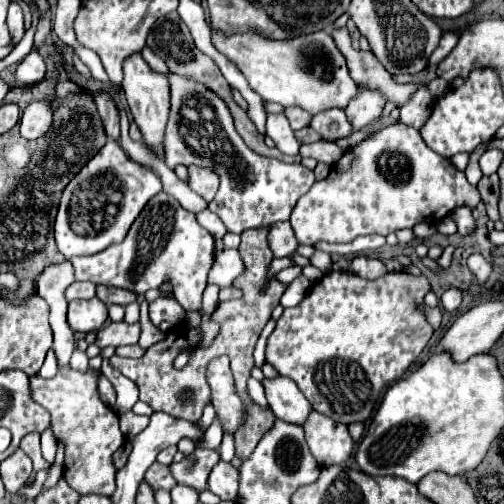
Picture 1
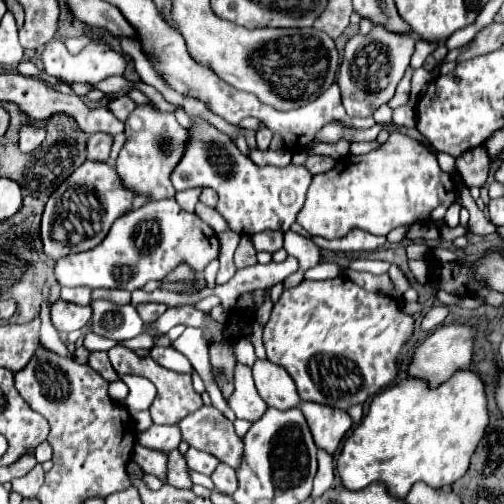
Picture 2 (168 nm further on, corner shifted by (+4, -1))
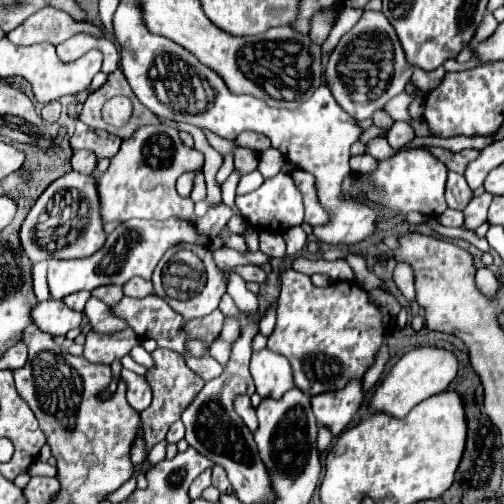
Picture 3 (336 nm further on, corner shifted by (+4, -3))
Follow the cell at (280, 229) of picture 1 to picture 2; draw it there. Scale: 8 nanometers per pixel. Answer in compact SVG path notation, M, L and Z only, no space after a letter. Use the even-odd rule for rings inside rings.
M266 230L266 232L260 232L260 234L252 234L250 240L252 240L256 250L266 250L270 254L282 248L282 232Z

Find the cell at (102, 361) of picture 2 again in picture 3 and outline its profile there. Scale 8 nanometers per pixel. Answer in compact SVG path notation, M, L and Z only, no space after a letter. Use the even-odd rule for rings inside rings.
M126 328L124 332L114 336L88 332L84 344L84 358L92 364L110 366L114 360L126 356L126 352L130 352L130 348L136 344L140 344L140 338L132 328Z

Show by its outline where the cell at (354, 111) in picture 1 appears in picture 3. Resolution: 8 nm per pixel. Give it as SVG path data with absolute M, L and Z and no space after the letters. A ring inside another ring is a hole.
M368 10L360 18L360 22L340 38L334 48L328 64L326 64L326 82L332 90L336 102L358 122L372 118L376 110L380 110L390 98L400 94L410 80L414 68L408 64L404 56L404 48L400 48L400 40L386 20L382 12Z

